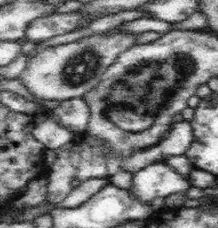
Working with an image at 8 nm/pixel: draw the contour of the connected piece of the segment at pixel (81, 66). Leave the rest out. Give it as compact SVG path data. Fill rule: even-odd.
M109 33L106 36L86 38L77 43L49 47L30 59L31 61L17 77L18 85L36 100L51 101L55 99L63 102L83 98L101 81L103 73L107 71L109 65L113 64L116 55L126 47L135 44L136 38L137 35Z

